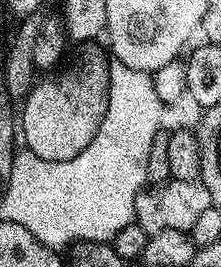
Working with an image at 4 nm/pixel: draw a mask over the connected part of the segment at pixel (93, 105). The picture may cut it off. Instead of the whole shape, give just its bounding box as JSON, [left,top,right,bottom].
[19,42,111,162]

